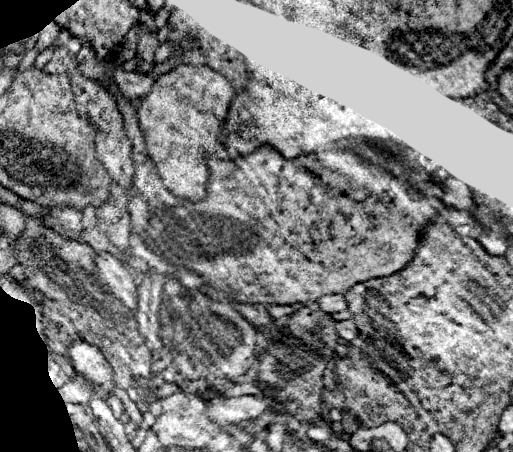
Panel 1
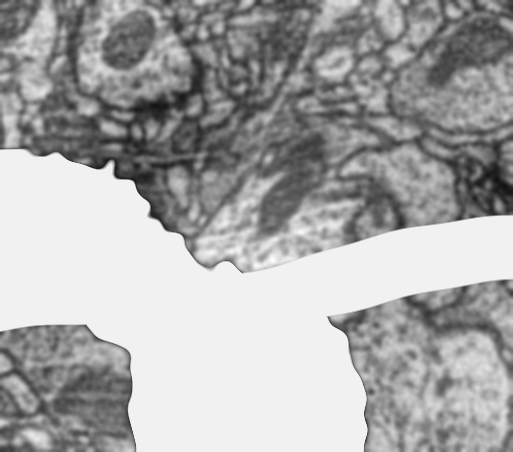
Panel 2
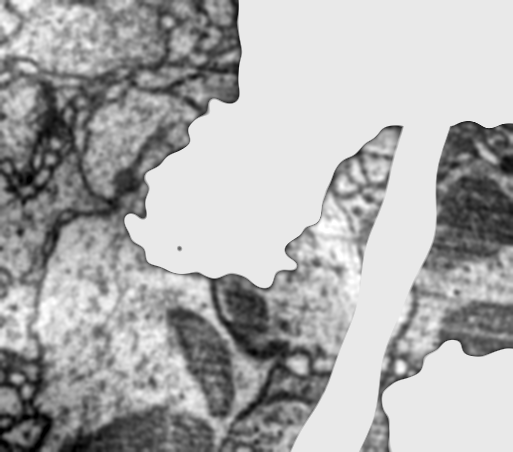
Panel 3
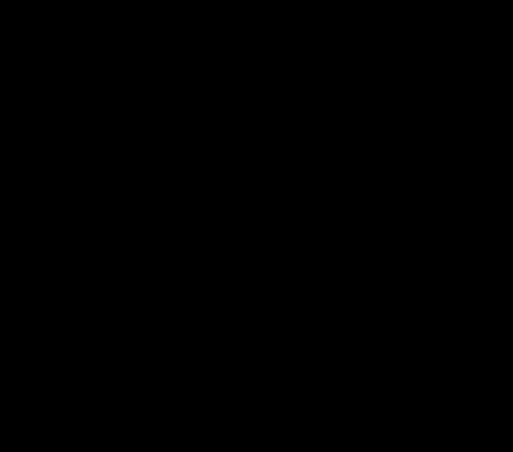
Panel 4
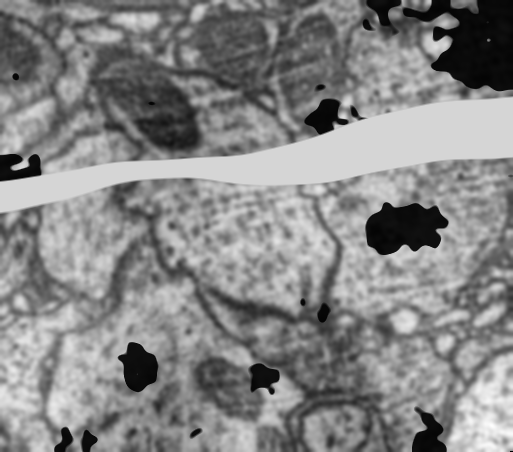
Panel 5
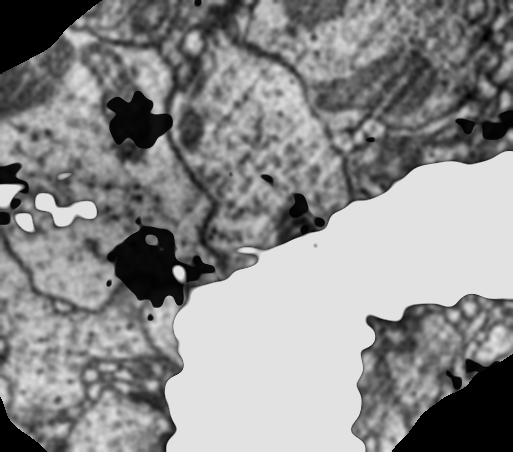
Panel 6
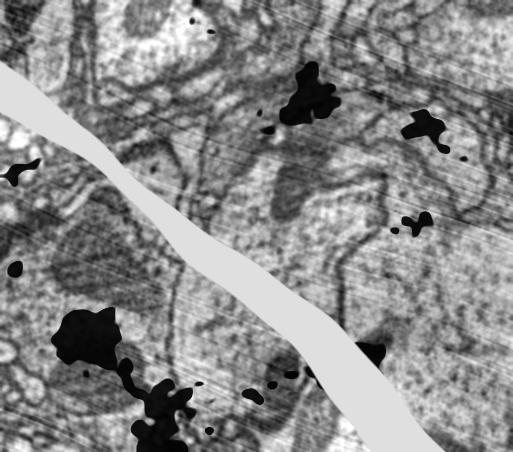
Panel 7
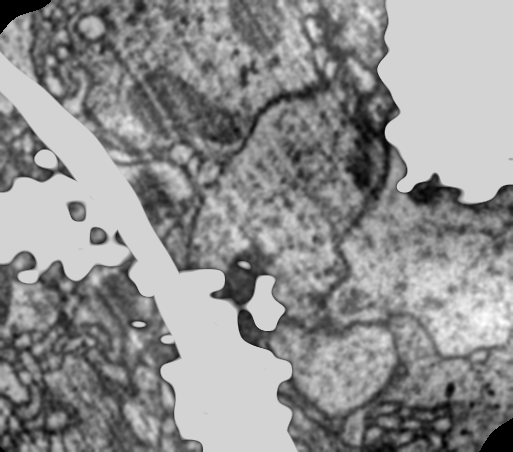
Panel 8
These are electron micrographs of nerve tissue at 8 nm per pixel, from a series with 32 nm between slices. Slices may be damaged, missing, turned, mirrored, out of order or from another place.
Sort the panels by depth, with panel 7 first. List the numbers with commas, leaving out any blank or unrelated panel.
7, 3, 2, 6, 8, 1, 5

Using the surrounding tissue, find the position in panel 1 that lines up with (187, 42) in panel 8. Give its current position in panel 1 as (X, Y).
(444, 358)

